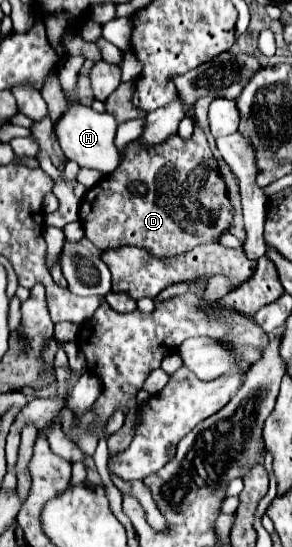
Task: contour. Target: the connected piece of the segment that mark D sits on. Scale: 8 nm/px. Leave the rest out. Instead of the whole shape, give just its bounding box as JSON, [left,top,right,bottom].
[79,125,233,257]

